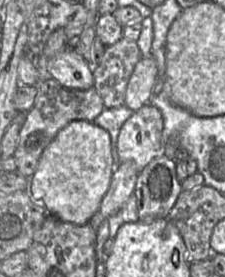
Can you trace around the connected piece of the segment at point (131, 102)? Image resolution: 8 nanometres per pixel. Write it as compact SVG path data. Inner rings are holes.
M153 56L142 57L136 64L129 79L124 105L137 111L149 103L152 97L152 88L158 78L158 67Z

